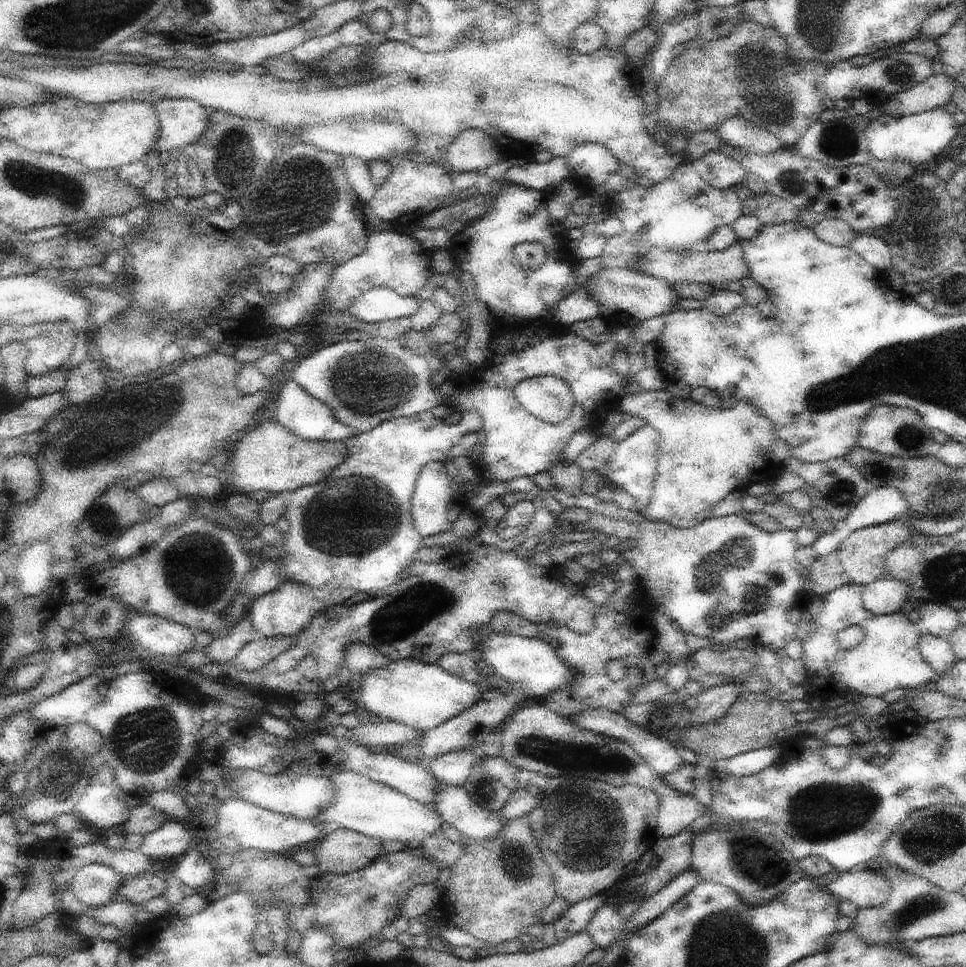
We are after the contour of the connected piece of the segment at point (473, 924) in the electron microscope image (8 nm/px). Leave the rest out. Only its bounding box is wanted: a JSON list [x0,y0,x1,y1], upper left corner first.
[444,814,557,947]

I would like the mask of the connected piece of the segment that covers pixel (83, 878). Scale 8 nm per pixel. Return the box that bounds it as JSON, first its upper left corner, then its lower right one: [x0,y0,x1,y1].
[70,863,124,909]

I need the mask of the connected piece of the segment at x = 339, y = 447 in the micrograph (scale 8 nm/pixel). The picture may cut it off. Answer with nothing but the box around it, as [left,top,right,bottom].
[229,421,348,495]

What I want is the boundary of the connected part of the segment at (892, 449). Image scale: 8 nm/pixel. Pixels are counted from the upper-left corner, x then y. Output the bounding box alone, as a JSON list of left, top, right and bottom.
[857,405,934,458]

